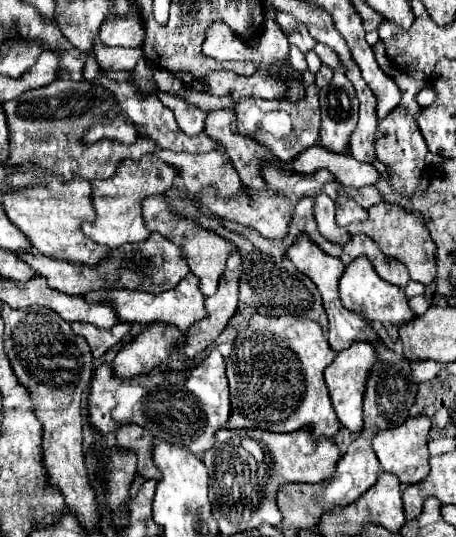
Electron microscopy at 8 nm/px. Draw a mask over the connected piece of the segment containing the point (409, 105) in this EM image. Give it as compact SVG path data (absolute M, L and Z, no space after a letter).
M399 72L395 76L395 84L399 86L401 90L401 102L399 106L379 122L379 128L377 128L377 158L389 168L389 174L391 174L391 184L397 192L405 194L405 196L411 196L413 190L417 188L419 184L419 178L425 170L425 156L427 156L427 144L425 144L425 138L421 136L421 130L415 122L415 116L421 112L421 106L417 104L415 96L417 92L427 84L425 80L425 74L405 74L405 72Z

